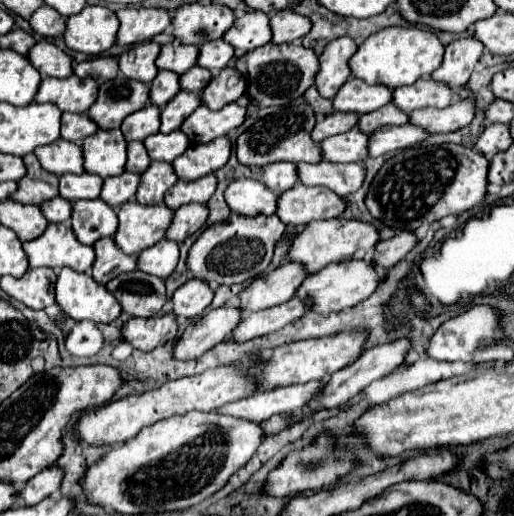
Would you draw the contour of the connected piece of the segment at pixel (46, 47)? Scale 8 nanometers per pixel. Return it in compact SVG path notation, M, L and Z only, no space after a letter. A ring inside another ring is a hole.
M50 41L36 43L26 57L42 77L66 79L72 75L72 59Z

